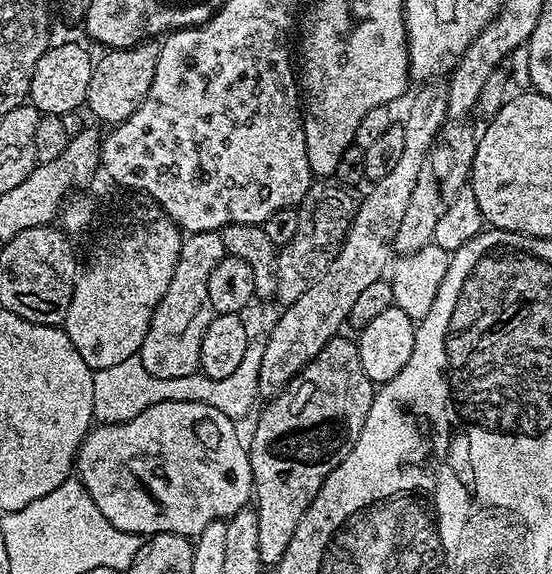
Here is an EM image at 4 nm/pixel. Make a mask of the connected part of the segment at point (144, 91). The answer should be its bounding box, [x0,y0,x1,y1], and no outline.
[85,41,160,125]

